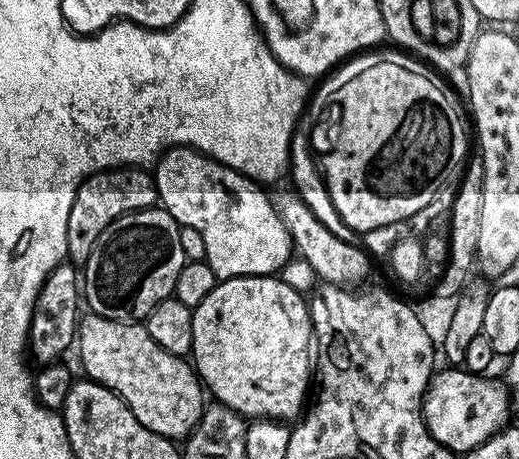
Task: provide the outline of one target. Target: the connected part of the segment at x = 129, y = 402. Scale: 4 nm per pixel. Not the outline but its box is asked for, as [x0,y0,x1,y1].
[77,316,205,439]

